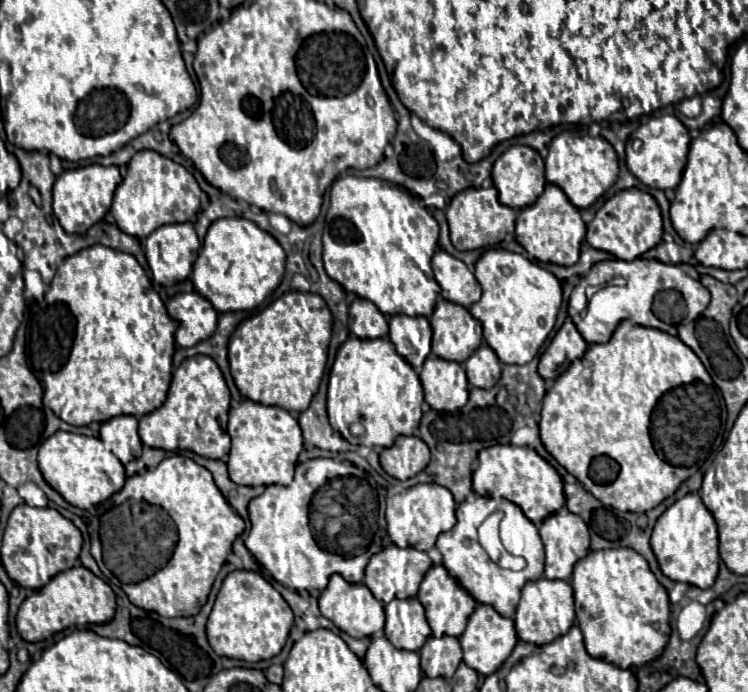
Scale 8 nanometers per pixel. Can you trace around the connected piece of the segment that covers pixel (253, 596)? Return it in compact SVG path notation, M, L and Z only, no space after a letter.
M234 570L222 582L206 632L216 654L244 662L258 662L276 656L284 648L293 624L294 615L290 606L266 578L252 570Z

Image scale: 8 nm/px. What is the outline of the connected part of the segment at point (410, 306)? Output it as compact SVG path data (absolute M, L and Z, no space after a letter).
M342 176L332 184L324 230L324 268L344 290L378 306L386 316L430 316L440 294L430 258L438 248L438 222L406 188L378 178Z

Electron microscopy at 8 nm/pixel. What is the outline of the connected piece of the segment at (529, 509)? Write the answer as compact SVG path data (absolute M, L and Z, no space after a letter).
M496 444L480 452L478 468L474 470L474 492L480 496L506 498L518 504L534 524L558 512L566 502L562 478L554 466L550 466L534 448L512 444Z

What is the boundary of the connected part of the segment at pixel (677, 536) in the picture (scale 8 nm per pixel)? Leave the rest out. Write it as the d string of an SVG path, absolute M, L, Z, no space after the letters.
M698 492L676 500L656 522L652 530L652 550L658 558L660 570L676 582L686 582L698 588L710 588L718 576L718 526L712 512L704 506Z

